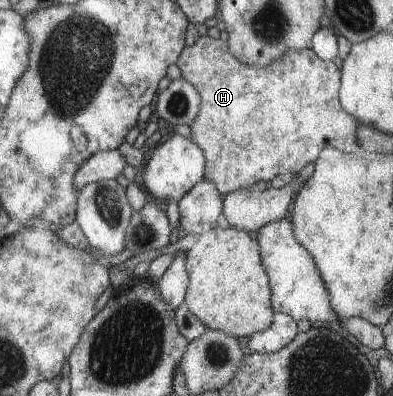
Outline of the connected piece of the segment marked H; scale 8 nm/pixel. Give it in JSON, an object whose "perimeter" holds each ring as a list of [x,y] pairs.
{"perimeter":[[[203,35],[198,37],[193,44],[185,46],[175,63],[180,70],[180,78],[192,84],[200,96],[200,108],[197,110],[198,114],[193,120],[193,123],[188,125],[191,133],[190,139],[193,141],[193,144],[197,144],[197,146],[200,146],[204,151],[205,172],[203,180],[213,182],[213,186],[215,186],[217,192],[221,194],[229,194],[229,192],[239,190],[239,188],[254,188],[255,183],[259,182],[259,180],[267,184],[274,176],[295,175],[307,164],[314,163],[317,156],[325,147],[337,148],[337,150],[342,153],[358,154],[359,152],[360,145],[357,144],[356,138],[357,126],[360,125],[359,120],[357,120],[355,116],[351,116],[351,114],[345,112],[344,107],[339,106],[339,102],[337,102],[337,88],[340,88],[339,70],[337,70],[337,68],[333,70],[333,62],[323,62],[311,49],[296,50],[293,48],[292,50],[287,50],[285,54],[279,56],[277,60],[273,60],[273,62],[263,66],[263,68],[255,68],[255,66],[249,66],[249,64],[241,64],[241,62],[232,55],[231,50],[227,48],[225,41]]]}

